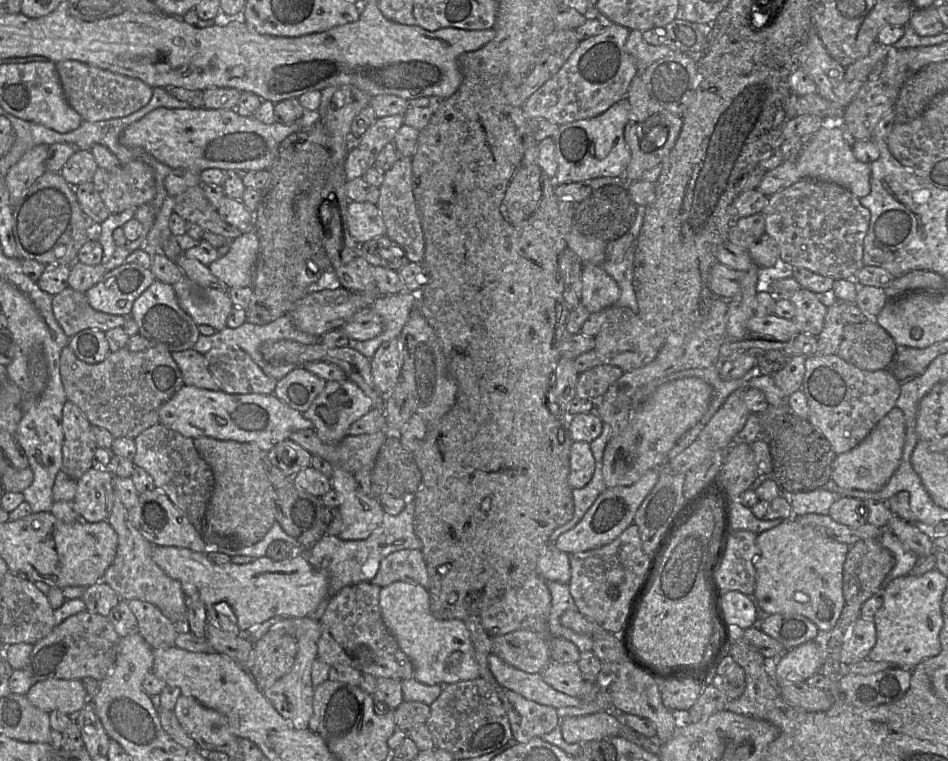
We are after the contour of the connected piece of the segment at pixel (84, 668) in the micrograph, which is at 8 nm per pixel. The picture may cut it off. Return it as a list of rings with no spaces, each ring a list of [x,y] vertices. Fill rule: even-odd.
[[[81,611],[55,625],[44,638],[33,644],[25,669],[37,681],[90,677],[98,682],[108,676],[115,665],[120,636],[106,616]]]

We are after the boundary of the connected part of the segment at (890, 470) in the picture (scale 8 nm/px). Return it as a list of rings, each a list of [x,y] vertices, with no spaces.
[[[894,407],[854,449],[839,454],[835,460],[832,481],[841,488],[867,492],[881,490],[898,469],[903,455],[906,427],[901,409]]]

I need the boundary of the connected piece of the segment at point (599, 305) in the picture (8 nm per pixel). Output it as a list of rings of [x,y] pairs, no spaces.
[[[583,264],[580,303],[591,313],[616,305],[620,289],[616,281],[601,266]]]

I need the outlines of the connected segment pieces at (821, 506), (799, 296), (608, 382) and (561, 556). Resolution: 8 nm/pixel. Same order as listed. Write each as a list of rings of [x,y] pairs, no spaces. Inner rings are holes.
[[[826,488],[810,492],[788,492],[781,490],[784,497],[792,507],[794,517],[807,514],[828,515],[830,507],[842,496]]]
[[[804,288],[794,292],[789,300],[796,310],[794,322],[799,332],[817,337],[824,327],[827,306],[817,294]]]
[[[601,364],[579,374],[576,398],[599,400],[624,371],[619,367]]]
[[[550,543],[539,557],[537,573],[546,581],[568,585],[571,578],[570,555]]]

